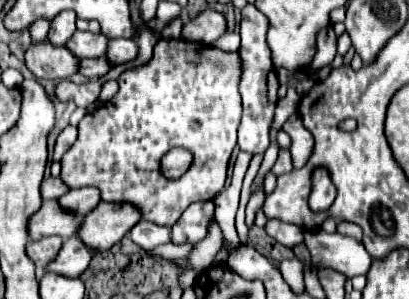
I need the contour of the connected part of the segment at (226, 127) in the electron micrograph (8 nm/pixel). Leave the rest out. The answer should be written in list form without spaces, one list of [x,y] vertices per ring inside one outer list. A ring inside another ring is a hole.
[[[161,39],[155,45],[153,59],[147,65],[125,71],[117,81],[119,81],[119,93],[111,101],[103,103],[97,111],[87,113],[81,119],[81,123],[79,123],[79,137],[71,145],[71,149],[63,155],[61,179],[63,179],[63,183],[67,183],[67,187],[99,187],[101,201],[107,201],[107,203],[131,203],[133,207],[139,207],[141,219],[157,223],[157,225],[171,227],[191,203],[195,203],[195,201],[211,201],[225,185],[227,163],[229,163],[229,157],[233,153],[233,147],[237,145],[237,127],[239,127],[239,119],[241,119],[241,95],[237,91],[237,83],[239,83],[239,55],[237,53],[223,53],[223,51],[213,49],[211,45],[203,45],[203,43],[191,43],[191,41],[183,41],[183,39]],[[171,147],[185,147],[185,149],[189,149],[193,153],[191,169],[183,177],[179,177],[175,181],[167,181],[159,173],[159,161],[161,161],[163,153],[167,153],[167,149],[171,149]]]

